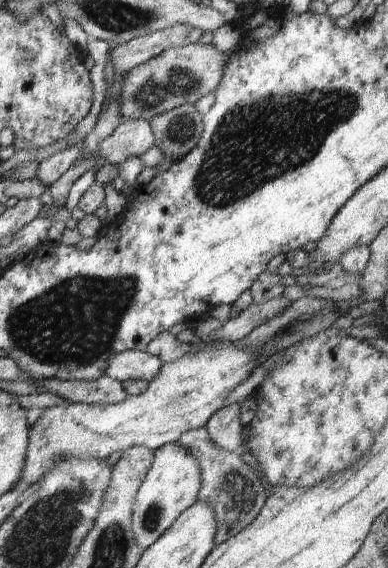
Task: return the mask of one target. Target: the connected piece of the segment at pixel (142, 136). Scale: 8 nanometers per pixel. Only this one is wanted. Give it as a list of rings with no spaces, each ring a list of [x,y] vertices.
[[[145,119],[125,121],[103,139],[97,151],[97,159],[120,166],[129,157],[141,157],[147,149],[154,147],[154,135]]]

